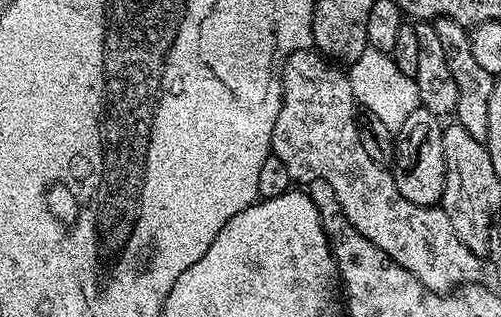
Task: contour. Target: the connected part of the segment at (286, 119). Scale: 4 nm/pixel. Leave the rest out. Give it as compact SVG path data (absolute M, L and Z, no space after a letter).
M316 50L295 52L284 61L280 86L284 90L284 97L280 100L278 118L274 122L271 155L282 158L286 170L290 170L293 182L307 182L318 178L330 182L330 186L334 186L338 206L346 214L354 230L370 238L370 242L374 242L378 250L394 258L398 266L414 274L414 278L418 278L418 282L425 284L431 292L447 294L481 279L481 257L474 255L466 246L466 242L462 242L458 234L454 234L454 226L450 226L450 218L446 218L444 209L439 206L427 208L414 202L406 202L406 198L398 194L398 186L394 186L391 171L385 165L374 162L374 158L370 158L370 154L362 150L356 125L358 105L348 81L348 73L343 67L329 62Z

